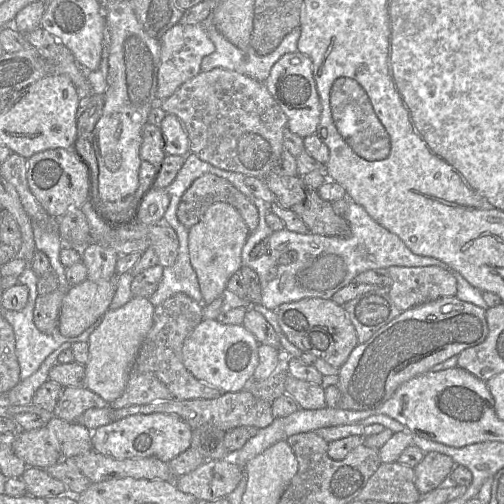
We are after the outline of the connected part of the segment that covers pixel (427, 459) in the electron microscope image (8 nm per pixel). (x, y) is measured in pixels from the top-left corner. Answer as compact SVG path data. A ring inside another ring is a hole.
M428 452L414 467L415 485L422 494L427 494L450 481L456 463L448 455Z

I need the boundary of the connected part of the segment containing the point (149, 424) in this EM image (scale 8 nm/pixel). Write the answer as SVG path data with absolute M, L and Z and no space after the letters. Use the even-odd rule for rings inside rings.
M133 414L96 428L92 432L92 448L116 460L155 457L169 463L190 447L192 431L192 428L177 415Z

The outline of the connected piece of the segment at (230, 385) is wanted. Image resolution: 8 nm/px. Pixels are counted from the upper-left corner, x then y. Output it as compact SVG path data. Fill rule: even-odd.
M203 319L184 340L182 360L197 380L222 393L239 392L246 389L247 383L253 379L259 362L259 345L254 335L243 325L226 325L215 319Z

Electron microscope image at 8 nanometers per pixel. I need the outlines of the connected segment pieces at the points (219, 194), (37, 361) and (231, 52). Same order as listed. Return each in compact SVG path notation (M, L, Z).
M211 173L194 180L184 192L177 208L178 220L189 229L217 202L226 202L235 207L246 223L249 234L258 226L259 214L255 205L226 179Z
M30 265L18 276L18 282L26 285L29 289L28 303L20 311L11 311L2 307L2 314L13 327L16 355L20 366L20 379L25 380L35 373L44 360L63 343L71 342L74 344L76 342L88 342L89 336L101 324L103 316L99 317L93 325L76 337L65 337L59 330L53 331L52 334L44 334L37 329L33 320L35 302L39 294L37 292L38 276L34 273Z
M212 11L202 22L202 25L208 37L215 45L215 51L202 59L201 72L223 68L248 75L265 83L273 65L284 54L298 51L297 43L301 34L300 26L287 34L272 53L261 56L250 45L245 49L240 49L229 42L216 29Z

